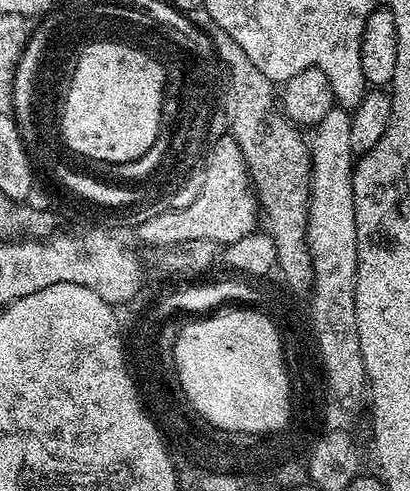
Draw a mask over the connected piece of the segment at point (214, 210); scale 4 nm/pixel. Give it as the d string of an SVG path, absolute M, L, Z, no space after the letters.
M222 143L215 148L203 172L205 182L198 185L195 198L182 207L159 210L154 213L156 216L151 214L146 217L147 246L170 250L187 240L211 240L214 244L226 246L237 242L237 238L245 238L256 231L256 192L252 187L246 162L239 151L235 150L236 147L231 143Z

